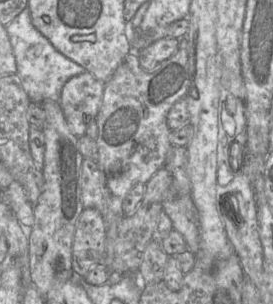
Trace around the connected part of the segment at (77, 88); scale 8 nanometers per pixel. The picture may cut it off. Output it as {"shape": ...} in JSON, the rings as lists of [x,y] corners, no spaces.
{"shape":[[[85,71],[71,77],[63,86],[60,104],[70,130],[77,137],[86,134],[88,125],[96,120],[105,82]]]}

